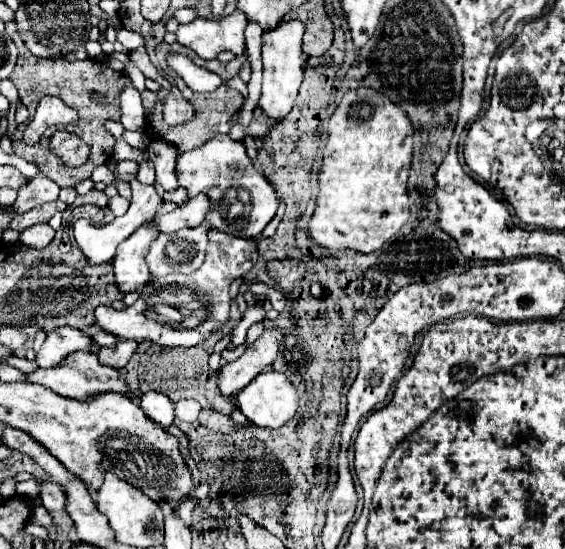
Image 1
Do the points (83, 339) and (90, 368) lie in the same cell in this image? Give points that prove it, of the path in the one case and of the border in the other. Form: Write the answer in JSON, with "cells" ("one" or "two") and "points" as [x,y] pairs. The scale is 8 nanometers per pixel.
{"cells":"two","points":[[37,368],[55,368],[58,364],[60,364],[62,360],[64,360],[66,356],[68,356],[68,354],[80,350],[84,351],[94,348]]}

